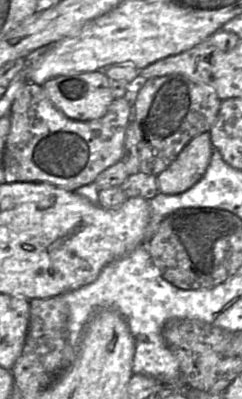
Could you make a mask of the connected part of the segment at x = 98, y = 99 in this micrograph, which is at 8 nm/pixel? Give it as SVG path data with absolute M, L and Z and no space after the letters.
M104 71L62 75L48 80L42 86L52 104L65 116L76 121L92 121L101 118L114 100L111 80Z

